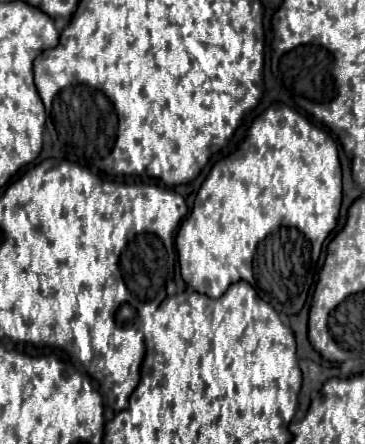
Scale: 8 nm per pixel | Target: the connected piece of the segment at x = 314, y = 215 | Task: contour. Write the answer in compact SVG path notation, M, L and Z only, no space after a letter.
M271 106L255 118L239 150L211 168L189 218L181 222L175 238L181 276L195 292L211 298L223 296L235 280L247 280L279 314L295 316L315 288L321 248L339 224L341 200L341 164L335 140L294 109Z

